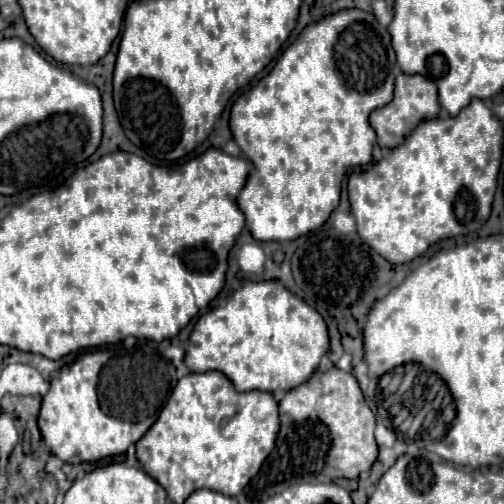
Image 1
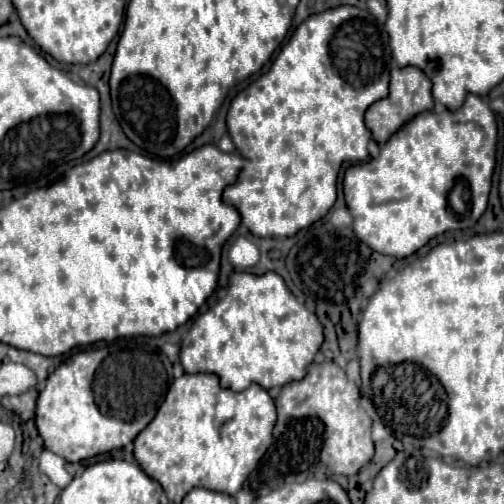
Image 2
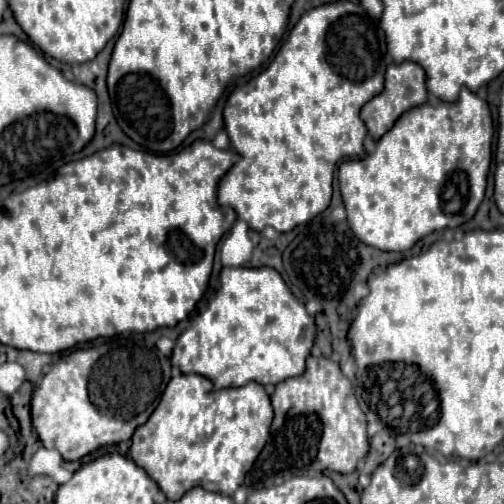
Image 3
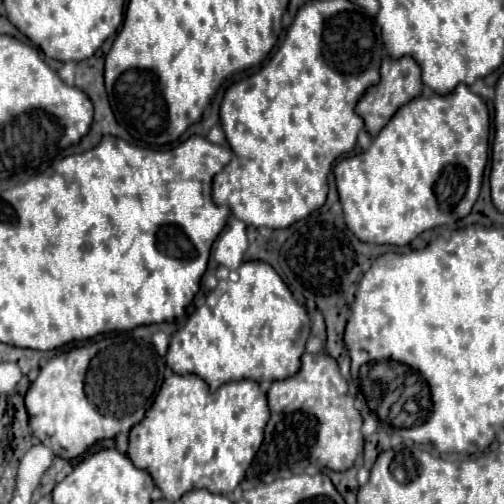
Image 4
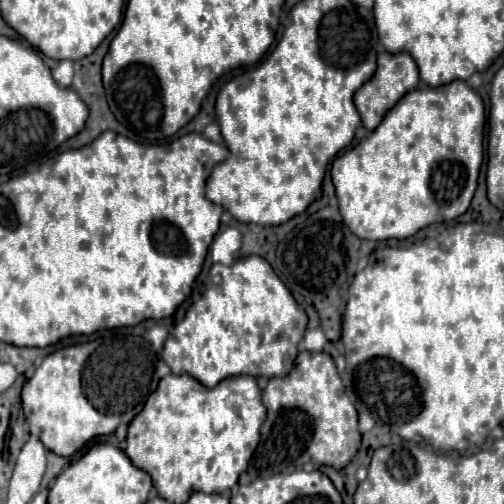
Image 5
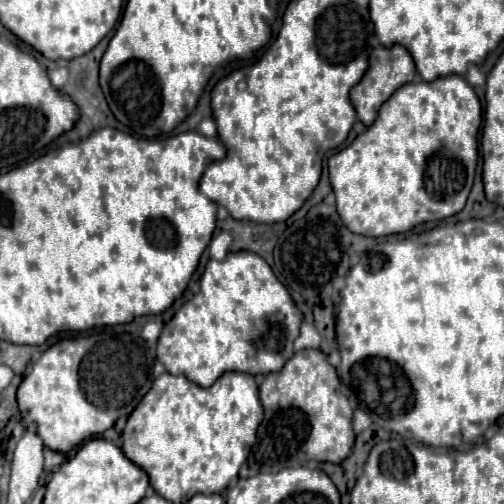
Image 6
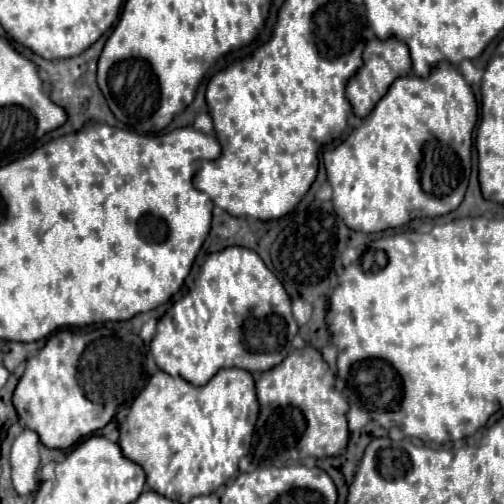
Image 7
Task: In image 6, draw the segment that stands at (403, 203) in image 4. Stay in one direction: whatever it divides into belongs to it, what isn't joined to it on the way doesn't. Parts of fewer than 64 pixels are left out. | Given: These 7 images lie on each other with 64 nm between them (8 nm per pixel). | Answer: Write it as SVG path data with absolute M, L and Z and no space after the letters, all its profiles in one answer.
M446 76L434 82L412 82L382 104L378 120L348 148L330 156L328 172L336 194L342 222L360 236L380 238L410 232L412 228L458 214L472 190L479 156L479 133L483 123L482 104L462 76Z

